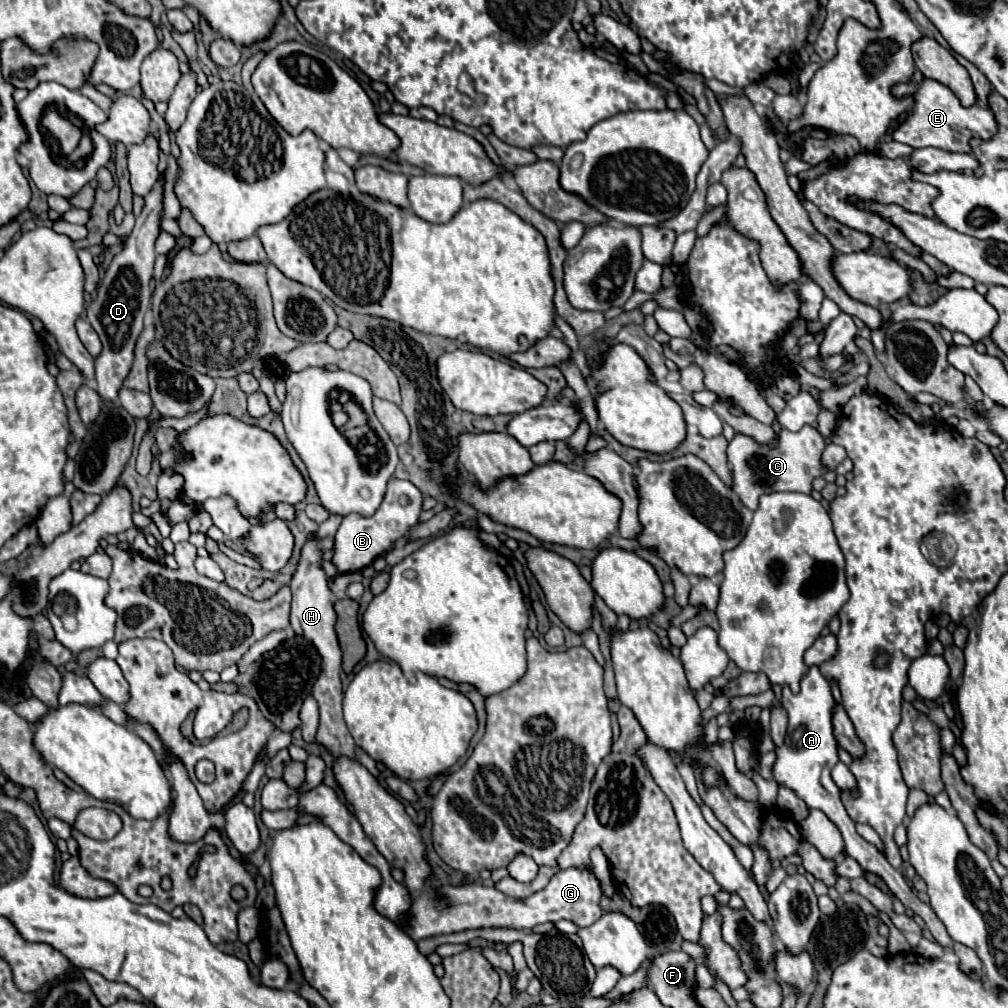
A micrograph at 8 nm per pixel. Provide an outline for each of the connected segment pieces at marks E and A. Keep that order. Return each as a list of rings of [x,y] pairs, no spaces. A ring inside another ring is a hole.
[[[923,79],[921,83],[915,83],[915,81],[897,83],[891,87],[891,95],[897,99],[903,99],[903,97],[913,99],[911,111],[907,113],[907,117],[899,125],[899,129],[893,133],[895,141],[911,145],[913,149],[937,147],[937,149],[945,149],[945,151],[969,153],[971,137],[989,139],[997,131],[997,123],[993,121],[993,113],[989,109],[983,109],[979,105],[963,107],[949,87],[945,87],[933,79]]]
[[[811,667],[807,671],[807,675],[801,679],[801,691],[797,695],[793,695],[787,687],[783,687],[781,703],[785,705],[785,709],[789,713],[789,727],[787,727],[787,735],[785,735],[783,745],[775,747],[777,759],[775,759],[773,767],[771,767],[771,773],[773,773],[773,779],[777,781],[777,785],[783,785],[783,787],[791,789],[799,799],[805,801],[805,805],[809,809],[821,809],[833,823],[837,823],[845,843],[849,845],[849,847],[845,847],[847,855],[853,857],[861,865],[861,869],[865,873],[879,875],[887,883],[891,893],[895,897],[899,897],[899,901],[905,907],[909,907],[913,913],[917,913],[925,921],[927,929],[931,931],[935,941],[945,949],[945,953],[953,955],[953,939],[945,933],[945,927],[941,925],[941,921],[937,919],[933,909],[927,903],[921,903],[911,893],[911,887],[905,883],[903,875],[889,865],[885,855],[875,845],[867,843],[861,835],[857,835],[855,823],[851,821],[851,817],[845,813],[845,807],[841,805],[841,799],[839,799],[841,789],[831,779],[831,767],[839,761],[839,757],[837,757],[837,741],[833,737],[833,727],[831,727],[833,695],[831,695],[827,679],[821,675],[821,671],[817,667]]]

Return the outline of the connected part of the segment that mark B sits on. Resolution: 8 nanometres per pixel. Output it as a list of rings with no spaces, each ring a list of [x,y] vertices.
[[[389,479],[383,503],[371,517],[365,517],[359,513],[349,513],[343,517],[343,521],[335,533],[333,559],[331,559],[333,565],[337,567],[337,571],[339,573],[361,571],[361,569],[369,567],[379,555],[387,553],[397,539],[405,537],[409,533],[409,529],[413,525],[417,525],[419,513],[421,513],[421,503],[423,503],[423,495],[413,483]]]

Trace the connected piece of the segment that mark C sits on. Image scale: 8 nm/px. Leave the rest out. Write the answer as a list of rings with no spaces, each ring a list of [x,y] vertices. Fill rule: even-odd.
[[[805,425],[797,433],[781,427],[781,431],[777,433],[777,441],[773,445],[769,443],[761,445],[749,435],[735,433],[735,437],[729,441],[727,447],[727,459],[733,467],[733,491],[751,511],[757,509],[761,495],[779,491],[801,491],[811,495],[813,479],[829,471],[821,461],[823,449],[825,449],[825,439],[811,425]]]

